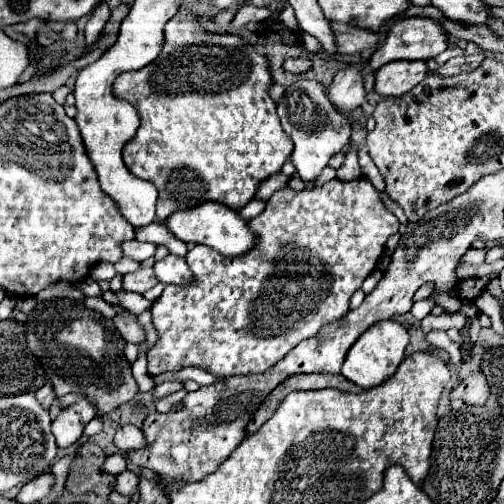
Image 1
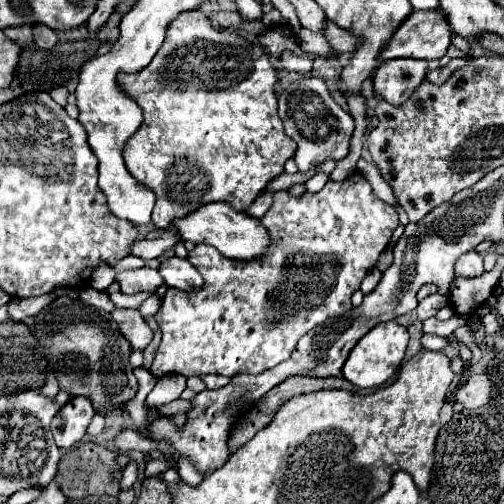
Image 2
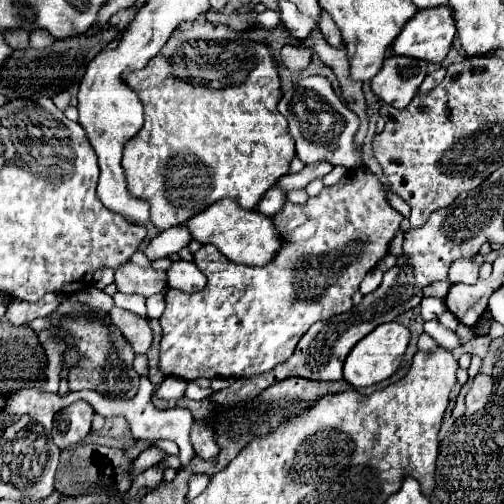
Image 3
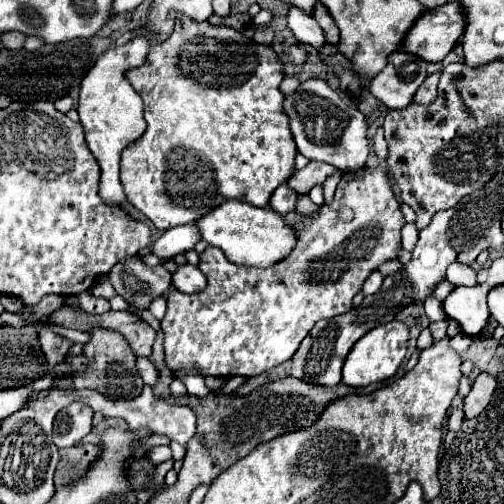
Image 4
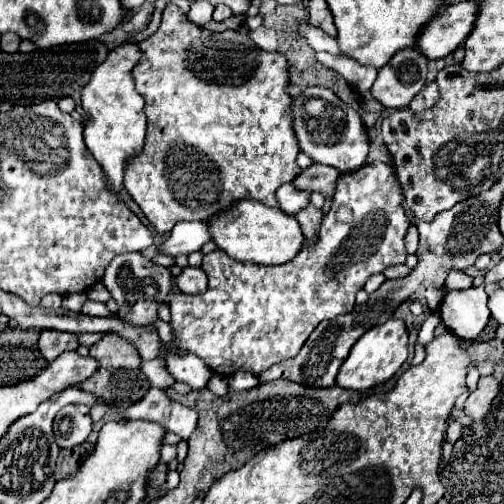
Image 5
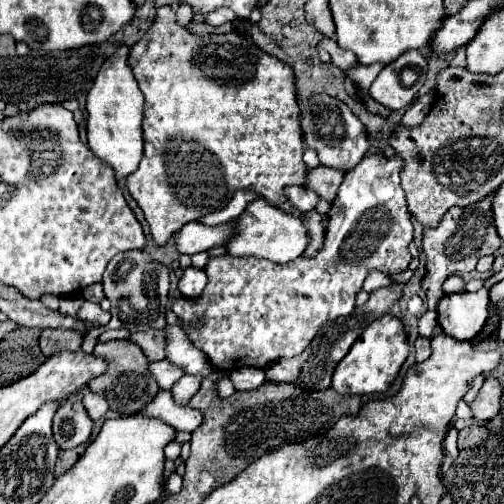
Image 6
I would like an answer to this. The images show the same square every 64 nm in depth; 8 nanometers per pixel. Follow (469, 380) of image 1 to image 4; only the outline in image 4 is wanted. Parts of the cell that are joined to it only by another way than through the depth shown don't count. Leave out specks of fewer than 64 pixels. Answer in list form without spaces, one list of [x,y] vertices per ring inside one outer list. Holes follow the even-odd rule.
[[[480,374],[474,384],[472,384],[472,390],[470,394],[464,398],[464,412],[466,412],[466,418],[472,418],[472,416],[478,416],[490,402],[492,394],[494,394],[494,388],[496,388],[496,380],[490,376],[490,374]]]

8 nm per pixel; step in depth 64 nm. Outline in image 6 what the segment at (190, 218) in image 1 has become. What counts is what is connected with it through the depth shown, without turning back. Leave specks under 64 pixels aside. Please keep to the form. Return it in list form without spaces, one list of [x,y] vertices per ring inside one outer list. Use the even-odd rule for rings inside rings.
[[[256,198],[254,202],[246,206],[246,212],[242,212],[236,218],[234,234],[230,236],[224,248],[232,256],[256,256],[256,258],[266,258],[276,264],[288,264],[304,252],[306,244],[308,244],[308,236],[300,218],[268,204],[262,198]]]

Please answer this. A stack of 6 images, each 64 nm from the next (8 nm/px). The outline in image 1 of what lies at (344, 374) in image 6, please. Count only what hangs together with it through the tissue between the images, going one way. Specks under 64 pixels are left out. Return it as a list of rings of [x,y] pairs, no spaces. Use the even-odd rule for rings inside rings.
[[[384,320],[384,322],[376,322],[374,326],[370,326],[354,344],[352,348],[348,350],[346,354],[346,360],[342,364],[342,374],[354,382],[356,386],[360,388],[372,388],[372,386],[378,386],[382,384],[388,376],[392,376],[392,372],[396,372],[398,364],[402,362],[404,358],[404,350],[410,342],[410,334],[408,330],[394,322],[394,320]]]

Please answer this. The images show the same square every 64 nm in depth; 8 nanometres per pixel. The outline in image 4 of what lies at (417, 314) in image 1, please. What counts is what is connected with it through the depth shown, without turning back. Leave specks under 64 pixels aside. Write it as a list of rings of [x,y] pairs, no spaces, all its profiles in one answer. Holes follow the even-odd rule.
[[[428,296],[424,300],[424,312],[426,312],[426,316],[428,316],[430,322],[432,320],[444,320],[446,318],[446,312],[442,308],[442,302],[436,300],[436,298],[432,298],[432,296]]]

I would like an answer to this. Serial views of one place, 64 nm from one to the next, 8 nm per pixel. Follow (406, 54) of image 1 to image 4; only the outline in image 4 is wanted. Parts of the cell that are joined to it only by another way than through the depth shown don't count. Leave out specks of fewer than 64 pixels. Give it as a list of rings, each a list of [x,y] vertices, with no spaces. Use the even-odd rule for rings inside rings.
[[[446,2],[434,10],[426,10],[406,32],[402,50],[426,62],[442,62],[460,40],[464,30],[464,12],[456,2]]]

